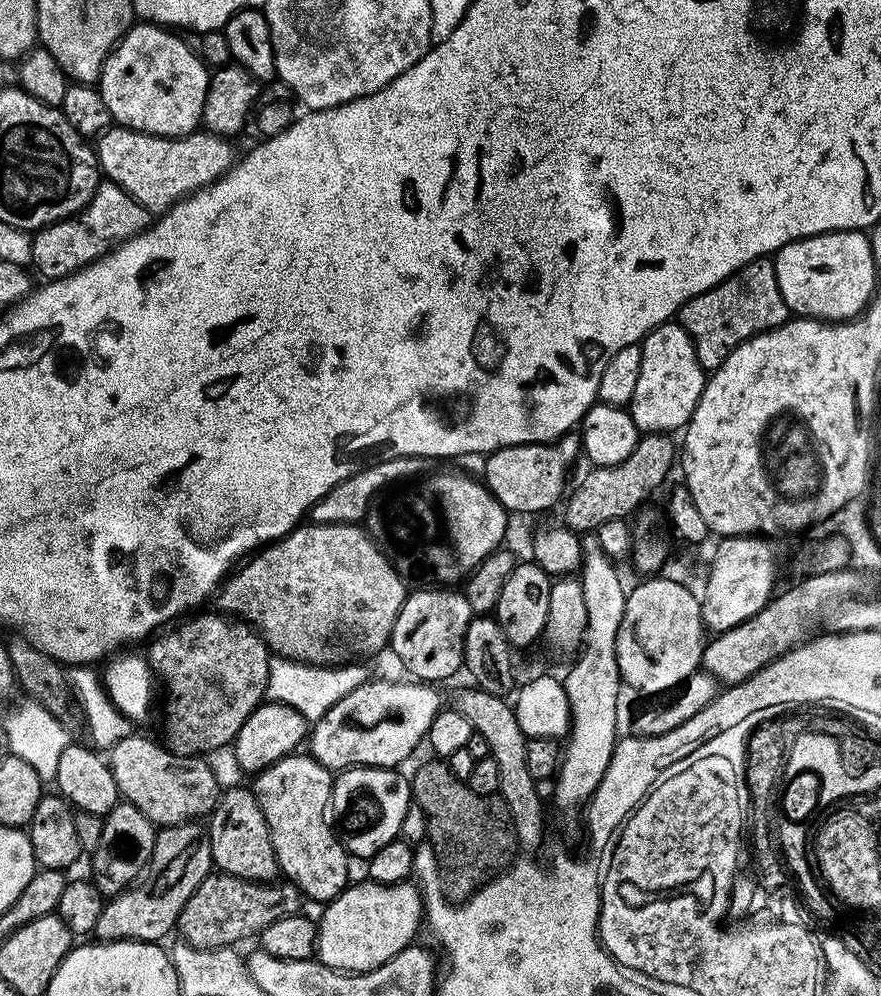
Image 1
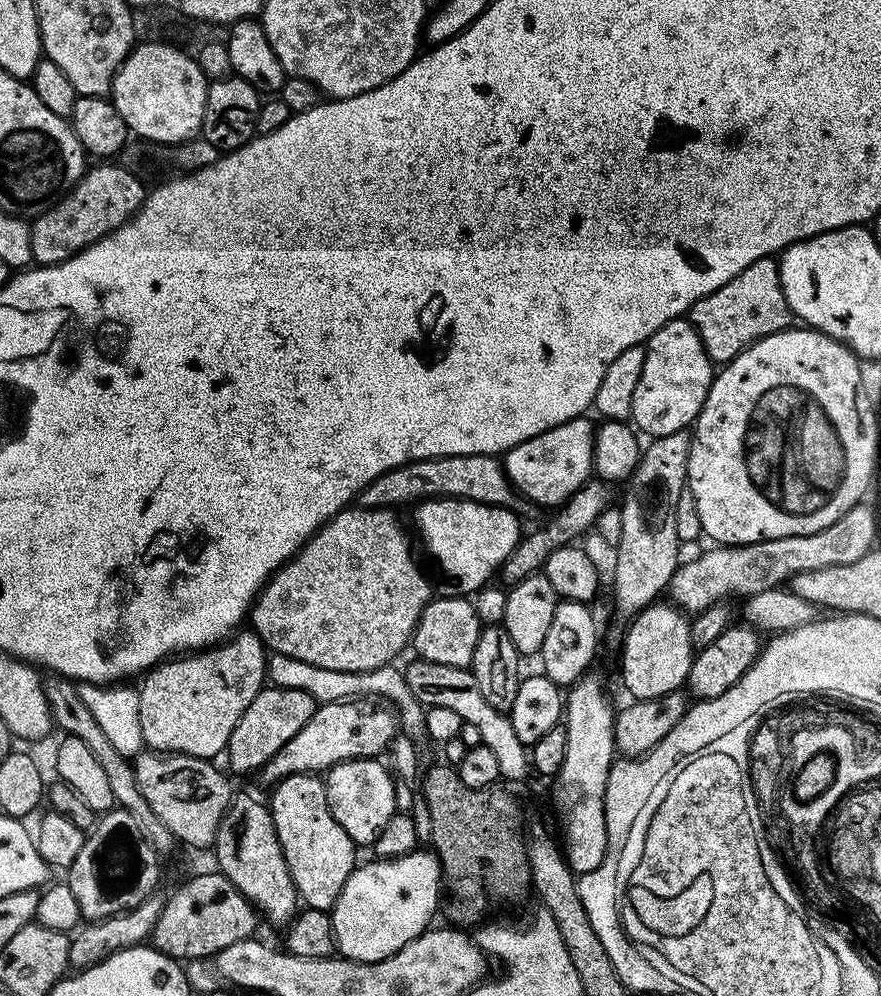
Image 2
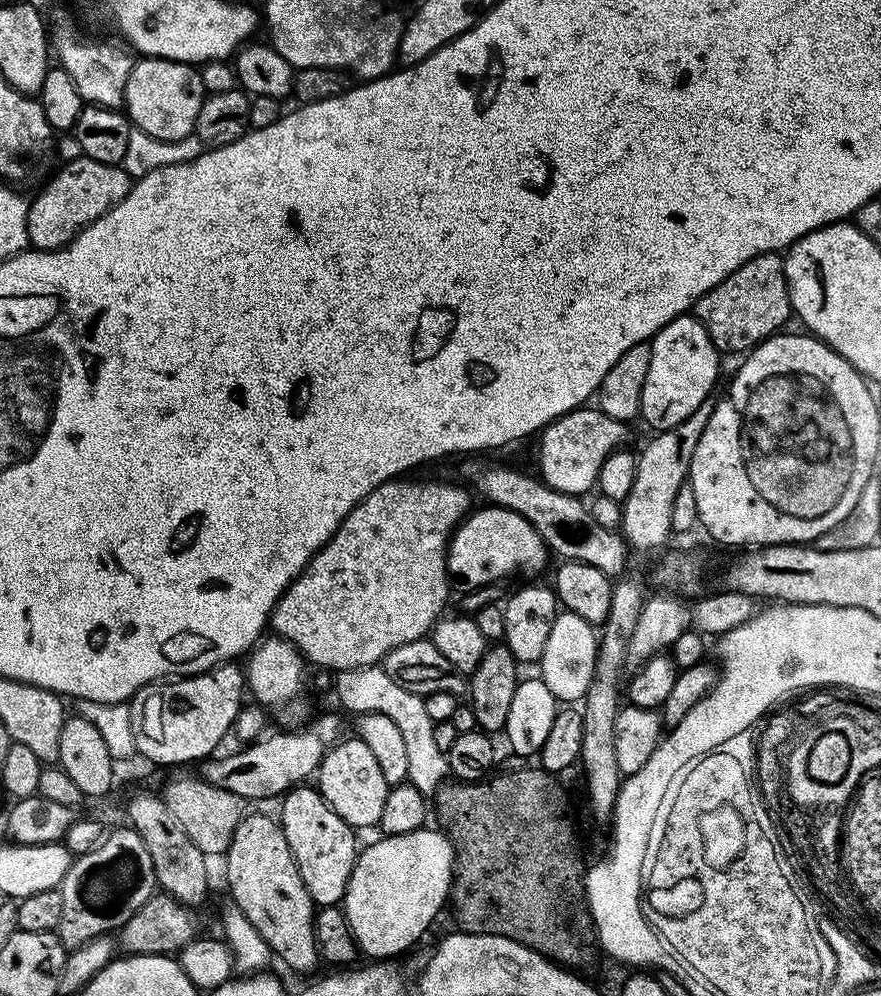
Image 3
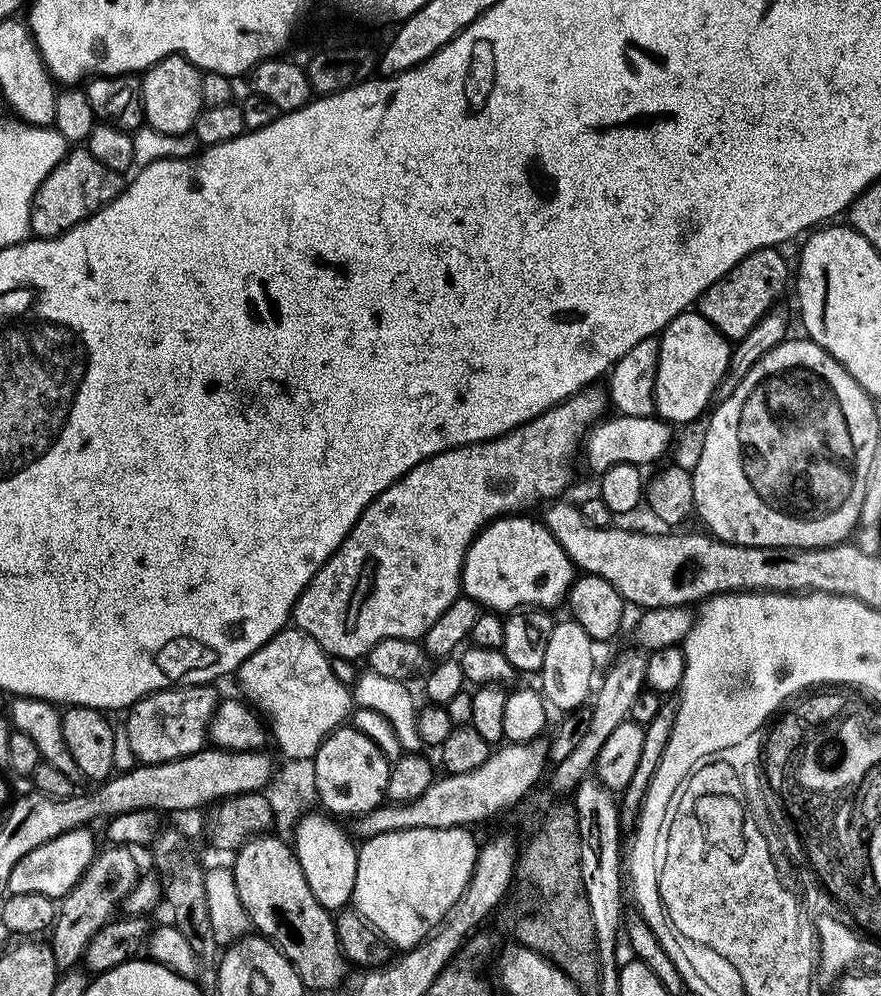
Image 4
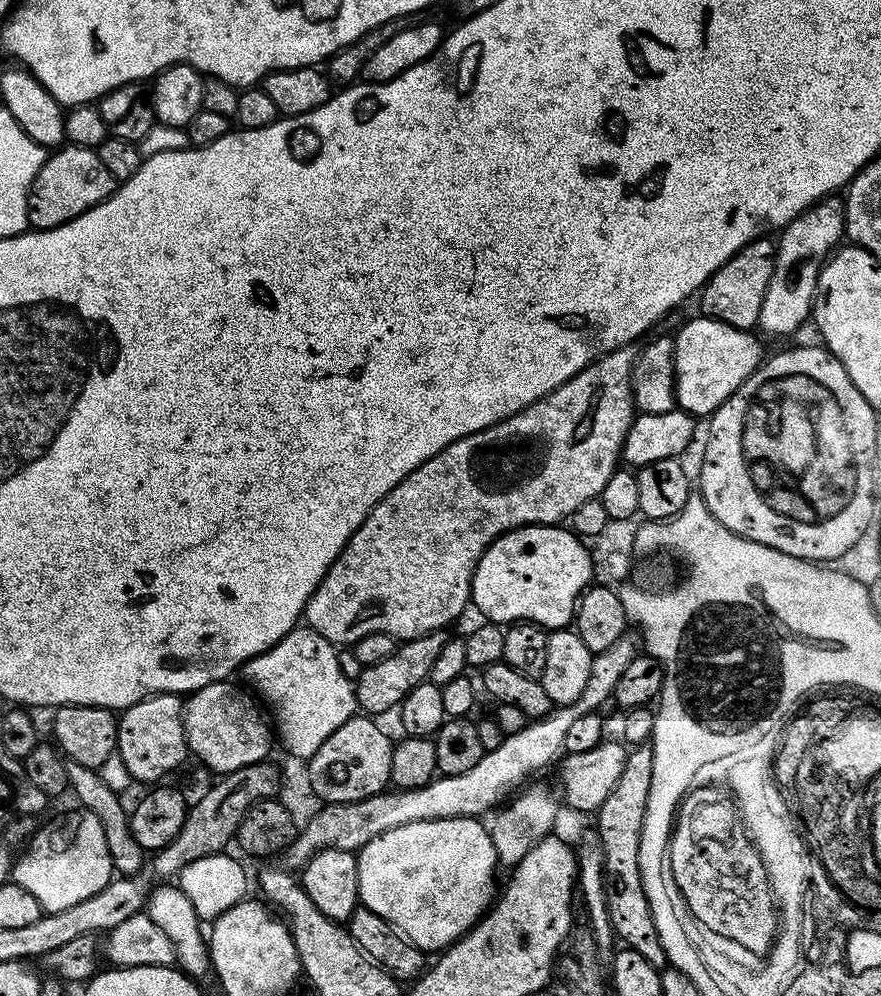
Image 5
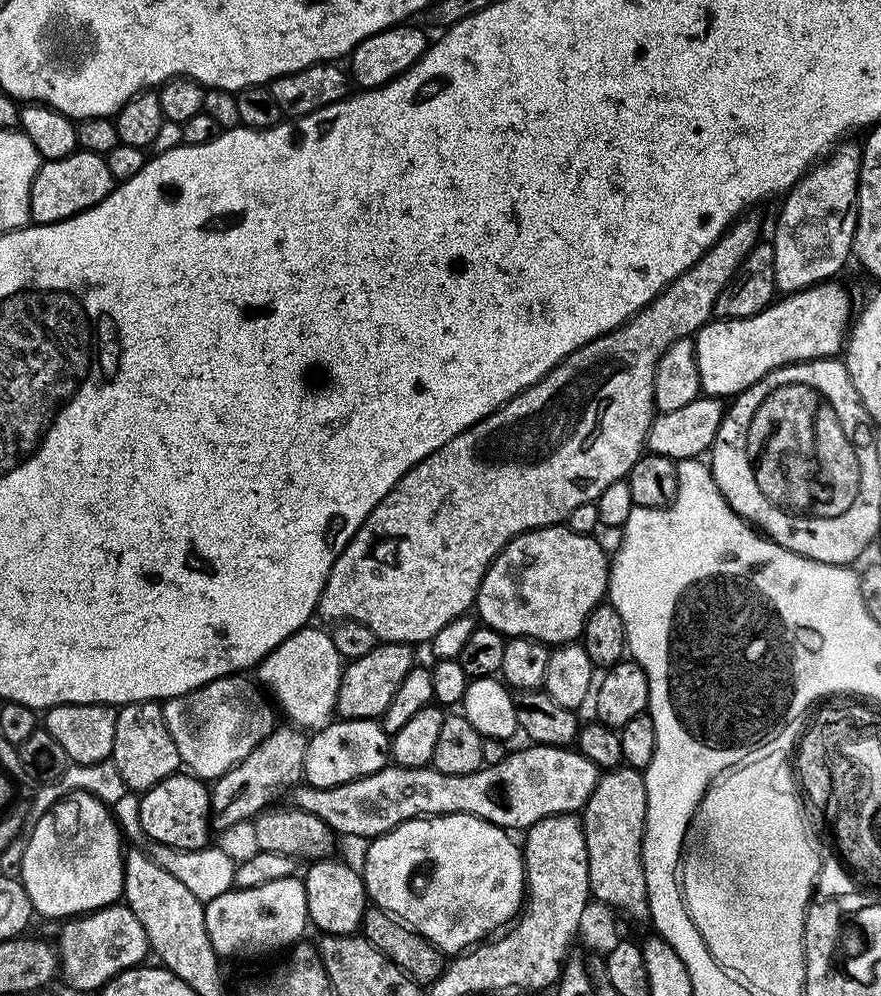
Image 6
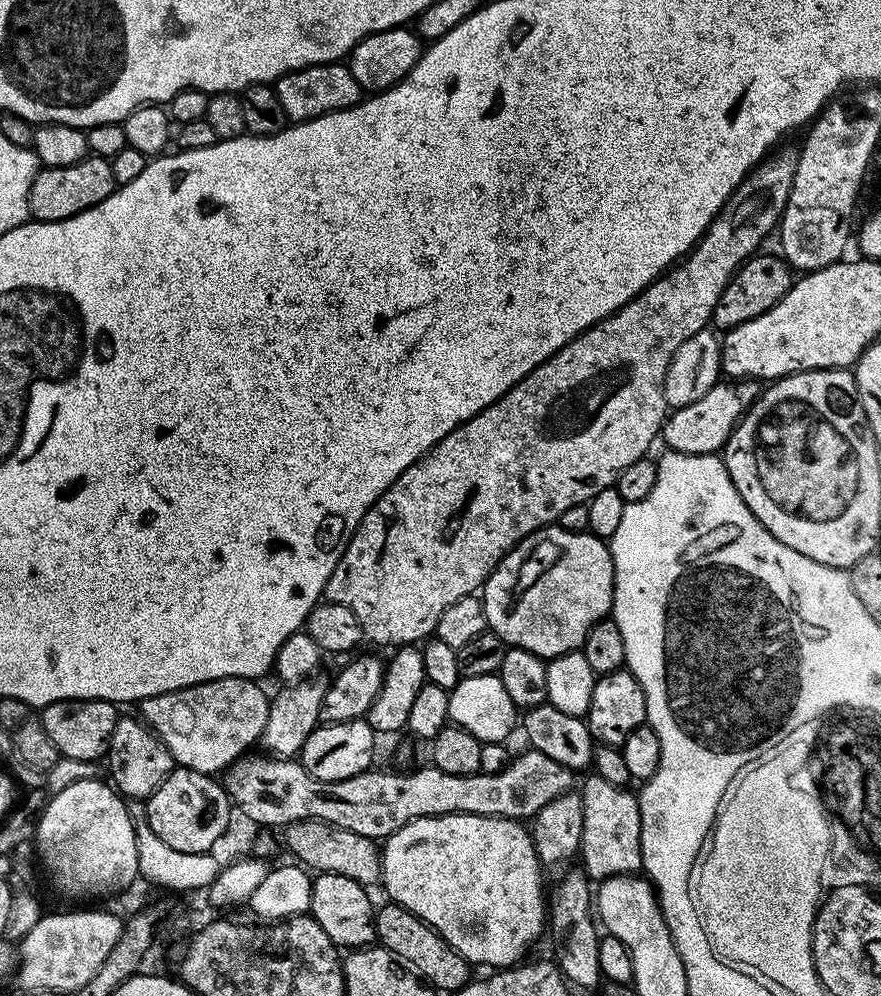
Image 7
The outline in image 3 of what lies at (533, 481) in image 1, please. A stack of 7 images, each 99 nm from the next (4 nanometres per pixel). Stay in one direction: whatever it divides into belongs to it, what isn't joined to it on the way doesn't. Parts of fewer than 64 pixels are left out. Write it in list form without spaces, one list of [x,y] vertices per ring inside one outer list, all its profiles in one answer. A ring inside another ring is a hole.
[[[581,406],[547,424],[539,433],[540,445],[536,448],[536,464],[540,467],[539,479],[548,488],[562,494],[583,497],[597,487],[596,479],[602,470],[602,462],[611,452],[625,443],[629,425],[610,418],[596,406]]]

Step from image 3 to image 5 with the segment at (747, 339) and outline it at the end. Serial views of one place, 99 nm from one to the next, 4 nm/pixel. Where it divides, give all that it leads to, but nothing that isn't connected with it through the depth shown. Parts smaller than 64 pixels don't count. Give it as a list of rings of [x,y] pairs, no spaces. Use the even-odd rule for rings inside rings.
[[[768,238],[752,240],[739,248],[723,266],[715,272],[698,293],[699,311],[710,320],[721,320],[735,328],[752,330],[760,323],[762,298],[766,298],[766,286],[770,286],[770,274],[774,274],[777,245]]]

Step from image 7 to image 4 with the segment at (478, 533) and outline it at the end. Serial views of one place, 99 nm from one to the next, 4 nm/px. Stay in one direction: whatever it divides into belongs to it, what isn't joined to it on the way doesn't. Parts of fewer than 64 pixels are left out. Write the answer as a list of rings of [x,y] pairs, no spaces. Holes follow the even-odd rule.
[[[589,386],[583,388],[581,392],[576,392],[569,400],[564,400],[556,404],[550,410],[538,414],[530,422],[518,425],[514,430],[510,430],[505,436],[499,436],[493,440],[486,440],[478,444],[467,444],[461,448],[448,448],[444,452],[434,454],[426,458],[418,466],[414,466],[398,482],[394,482],[358,518],[358,522],[350,530],[350,534],[342,542],[342,546],[332,557],[325,562],[318,570],[318,574],[306,586],[306,590],[298,598],[298,602],[292,607],[291,619],[295,627],[304,631],[318,642],[329,657],[337,660],[356,660],[367,657],[370,651],[379,640],[386,638],[406,638],[407,640],[419,641],[434,626],[434,622],[441,618],[444,611],[451,606],[457,597],[461,595],[462,585],[460,576],[464,573],[464,559],[468,553],[468,547],[474,542],[474,538],[484,527],[491,524],[493,520],[500,519],[501,516],[509,514],[520,514],[525,510],[532,510],[539,500],[552,502],[565,495],[564,491],[572,484],[572,459],[576,456],[576,451],[581,451],[586,437],[593,431],[594,425],[609,411],[610,401],[607,391],[600,386]]]

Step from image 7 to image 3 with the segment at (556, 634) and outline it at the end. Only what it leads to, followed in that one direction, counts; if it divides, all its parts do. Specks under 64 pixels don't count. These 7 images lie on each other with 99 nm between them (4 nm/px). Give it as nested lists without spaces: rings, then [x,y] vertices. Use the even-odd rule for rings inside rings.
[[[477,507],[465,516],[448,541],[449,577],[453,581],[461,580],[468,590],[480,588],[484,584],[507,581],[507,576],[512,576],[515,572],[525,572],[528,578],[535,577],[532,575],[542,571],[544,563],[550,557],[550,549],[538,530],[534,530],[534,526],[530,526],[530,522],[526,522],[526,518],[514,510],[483,507]]]

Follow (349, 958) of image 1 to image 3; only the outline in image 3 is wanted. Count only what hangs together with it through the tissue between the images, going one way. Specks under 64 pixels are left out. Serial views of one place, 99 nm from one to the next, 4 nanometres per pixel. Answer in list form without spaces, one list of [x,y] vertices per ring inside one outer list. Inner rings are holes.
[[[425,826],[410,834],[384,836],[376,840],[368,849],[361,851],[356,858],[356,865],[350,874],[348,889],[342,901],[346,918],[350,922],[352,936],[356,947],[368,958],[396,958],[399,952],[416,944],[428,932],[428,927],[436,920],[440,911],[445,911],[452,891],[452,878],[456,853],[452,851],[452,843],[443,831],[431,832]]]

